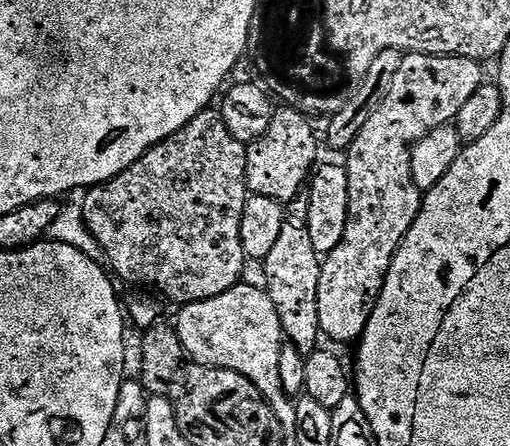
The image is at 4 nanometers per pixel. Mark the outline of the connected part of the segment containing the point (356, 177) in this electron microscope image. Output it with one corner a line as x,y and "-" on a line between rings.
410,53
405,55
402,59
402,67
398,67
398,75
394,75
390,87
384,90
384,97
380,100
380,105
368,116
366,123
362,123
362,131
358,131
358,135
352,140
352,146
346,151
346,157
348,157
346,168
349,177
349,213
352,214
352,217
360,217
360,221
352,221
352,225
346,223
345,234
342,235
341,242
323,258
320,267
320,282
317,287
318,323
320,324
321,334
325,338
328,336
332,341
359,342
361,335
364,333
366,323
374,311
376,301
380,297
380,292
384,286
384,276
388,273
392,257
398,251
398,247
404,242
404,236
410,231
414,219
420,214
422,191
412,182
412,172
410,171
412,146
420,142
426,135
430,135
430,131
455,122
458,111
462,111
462,106
466,104
466,99
470,99
470,95
474,95
474,91
478,91
478,87
482,84
480,69
482,69
481,62
471,61
465,57
435,57
429,53

